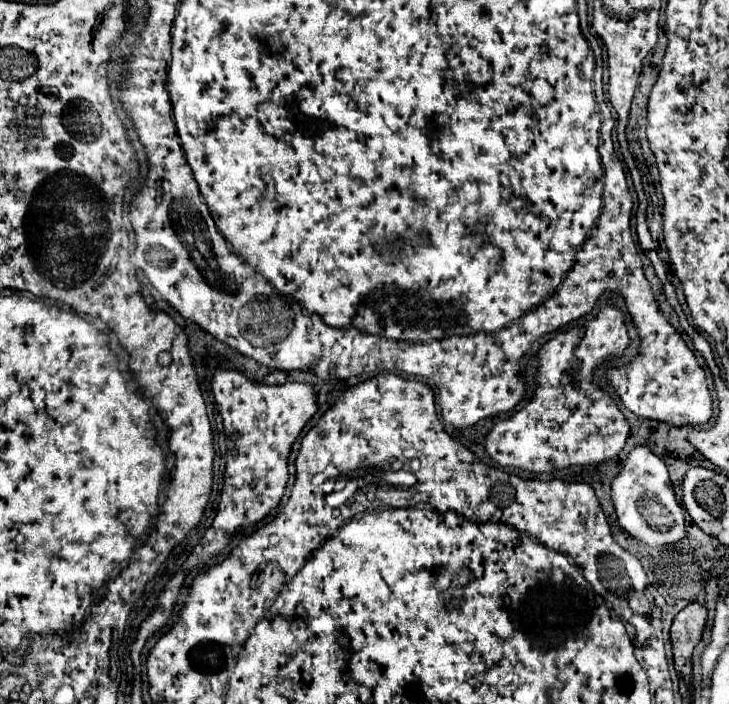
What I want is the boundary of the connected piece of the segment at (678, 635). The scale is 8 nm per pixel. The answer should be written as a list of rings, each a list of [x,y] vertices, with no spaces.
[[[698,602],[680,610],[672,622],[670,638],[674,652],[674,666],[680,674],[692,676],[692,652],[702,640],[702,628],[706,622],[706,608]]]

